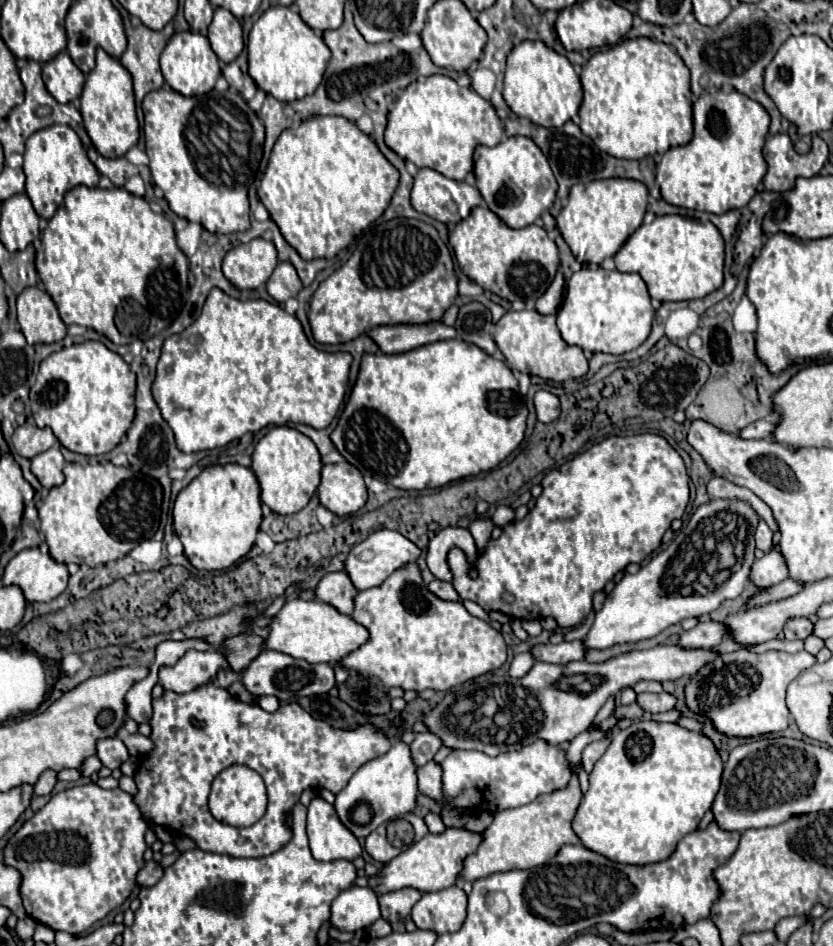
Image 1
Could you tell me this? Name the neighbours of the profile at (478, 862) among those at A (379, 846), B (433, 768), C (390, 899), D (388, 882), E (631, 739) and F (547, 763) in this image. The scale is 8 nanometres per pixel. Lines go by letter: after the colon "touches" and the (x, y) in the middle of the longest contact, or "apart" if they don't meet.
A: apart
B: apart
C: apart
D: touches (470, 855)
E: touches (573, 818)
F: touches (536, 797)

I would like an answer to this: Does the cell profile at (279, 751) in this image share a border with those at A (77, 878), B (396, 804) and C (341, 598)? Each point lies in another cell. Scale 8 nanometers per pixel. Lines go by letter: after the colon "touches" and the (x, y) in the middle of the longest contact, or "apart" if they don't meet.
A: touches (139, 808)
B: touches (363, 765)
C: apart

